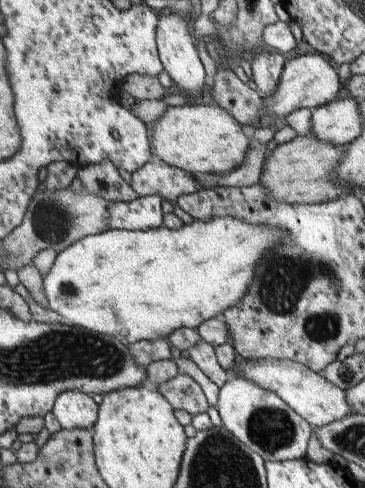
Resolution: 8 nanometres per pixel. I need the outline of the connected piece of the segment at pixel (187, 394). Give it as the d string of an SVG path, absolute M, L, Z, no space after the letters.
M181 372L175 379L161 384L158 389L167 396L176 410L185 410L193 415L209 411L205 389L189 375Z

